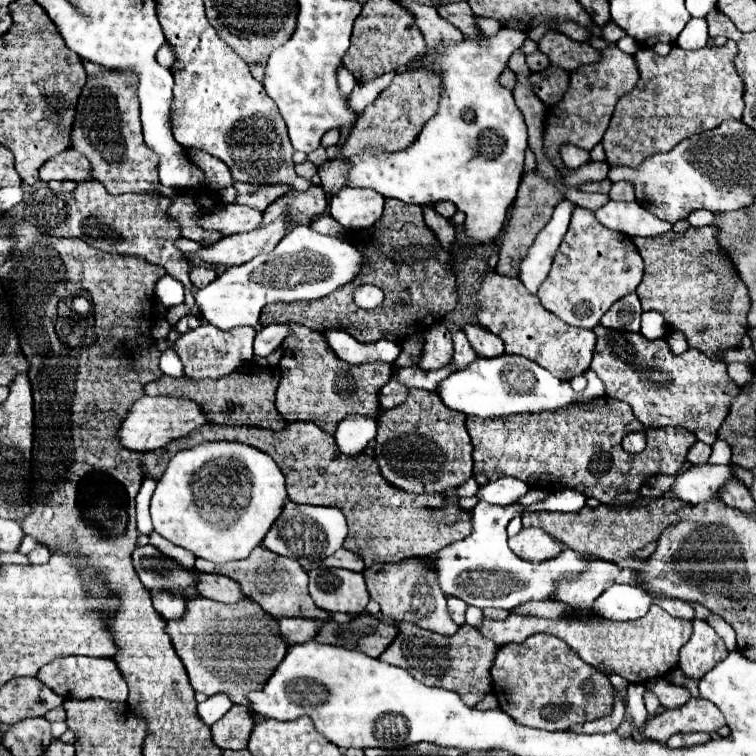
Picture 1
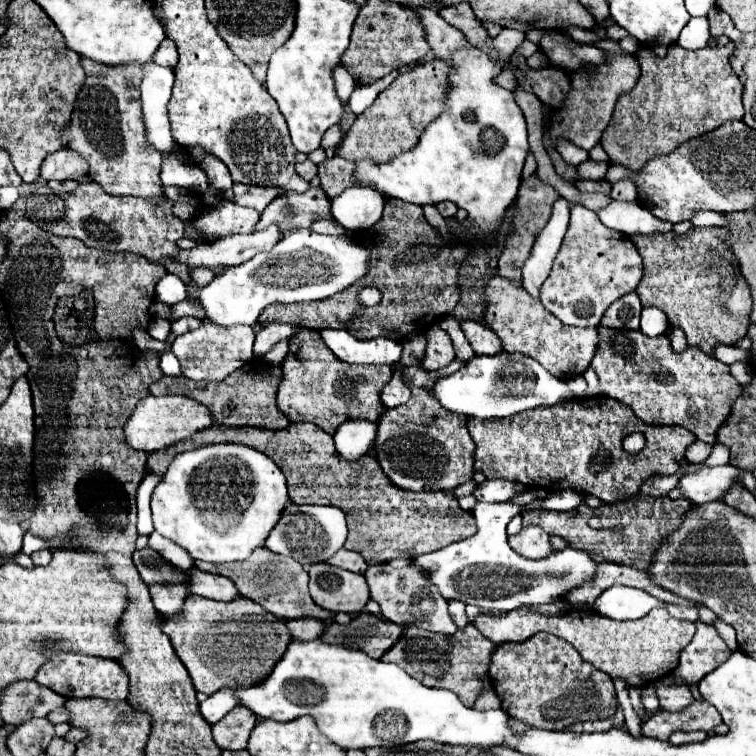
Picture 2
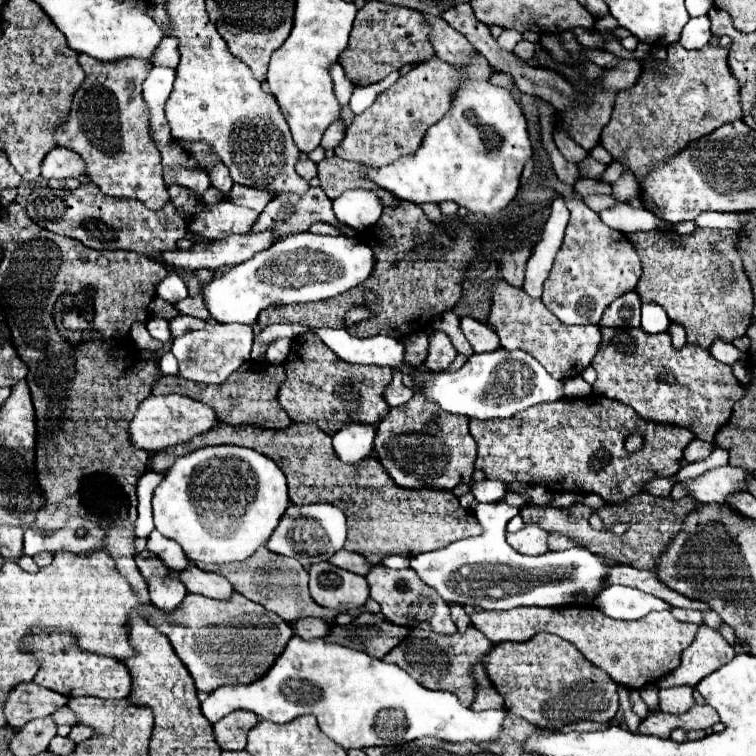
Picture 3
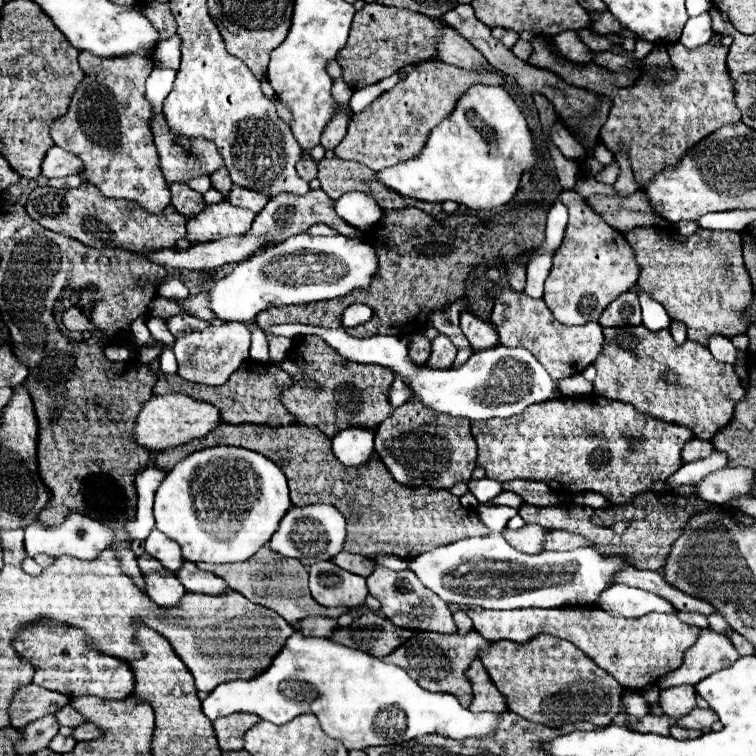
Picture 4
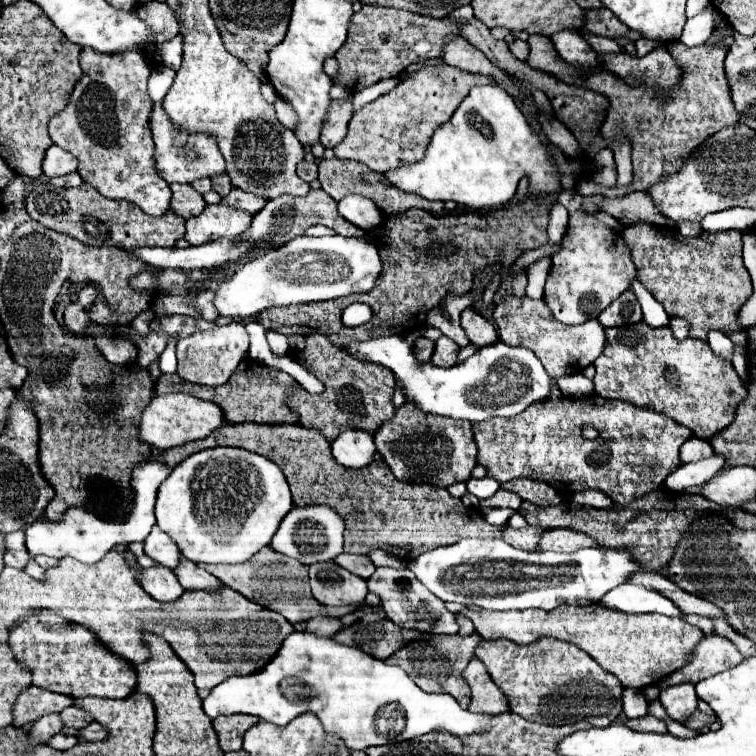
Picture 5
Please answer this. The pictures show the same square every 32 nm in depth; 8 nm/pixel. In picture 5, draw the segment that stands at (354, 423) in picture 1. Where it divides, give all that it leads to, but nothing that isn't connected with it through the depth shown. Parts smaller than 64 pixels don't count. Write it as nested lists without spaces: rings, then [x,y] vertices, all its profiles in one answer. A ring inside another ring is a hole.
[[[346,430],[332,442],[334,458],[348,468],[364,468],[374,460],[374,436],[364,430]]]

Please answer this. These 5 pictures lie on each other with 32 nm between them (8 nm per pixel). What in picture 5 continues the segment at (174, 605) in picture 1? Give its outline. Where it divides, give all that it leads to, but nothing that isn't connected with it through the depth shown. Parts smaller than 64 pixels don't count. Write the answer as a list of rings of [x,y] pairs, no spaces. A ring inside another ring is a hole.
[[[156,566],[156,568],[142,570],[140,582],[142,582],[142,588],[144,588],[156,602],[162,602],[162,604],[176,602],[176,600],[184,594],[184,588],[182,588],[180,582],[176,580],[174,572],[168,570],[168,568],[164,568],[164,566]]]

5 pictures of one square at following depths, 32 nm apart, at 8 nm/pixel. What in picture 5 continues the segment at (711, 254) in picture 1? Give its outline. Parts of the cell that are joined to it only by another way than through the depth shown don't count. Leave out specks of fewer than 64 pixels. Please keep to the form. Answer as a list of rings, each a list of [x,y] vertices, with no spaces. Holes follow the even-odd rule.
[[[634,224],[628,226],[622,232],[622,236],[632,250],[632,258],[638,268],[638,280],[664,306],[668,316],[684,318],[690,324],[690,338],[698,338],[706,342],[710,330],[718,330],[722,334],[732,334],[742,330],[738,322],[738,312],[752,296],[752,282],[748,270],[742,264],[742,234],[738,230],[726,230],[714,234],[702,230],[698,236],[686,238],[666,228],[658,228],[650,224]]]

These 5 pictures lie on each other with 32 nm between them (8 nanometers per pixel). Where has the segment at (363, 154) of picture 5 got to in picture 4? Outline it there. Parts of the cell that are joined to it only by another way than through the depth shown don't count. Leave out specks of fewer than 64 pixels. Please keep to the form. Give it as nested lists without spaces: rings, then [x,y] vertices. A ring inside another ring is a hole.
[[[438,58],[422,62],[404,78],[400,78],[400,82],[392,90],[380,94],[366,110],[352,116],[346,138],[334,148],[334,154],[344,160],[366,164],[370,170],[382,170],[402,162],[404,158],[418,156],[428,138],[428,132],[452,112],[456,100],[470,84],[484,82],[486,85],[504,86],[507,80],[507,76],[499,73],[487,73],[480,78]]]

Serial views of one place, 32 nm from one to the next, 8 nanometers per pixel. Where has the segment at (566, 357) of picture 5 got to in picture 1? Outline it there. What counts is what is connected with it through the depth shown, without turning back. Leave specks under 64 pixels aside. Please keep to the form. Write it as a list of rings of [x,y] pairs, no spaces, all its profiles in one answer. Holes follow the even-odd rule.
[[[486,272],[478,286],[478,324],[502,338],[508,354],[524,356],[542,368],[550,370],[560,380],[572,380],[590,368],[596,334],[592,330],[564,324],[548,312],[538,296],[530,294],[518,278],[506,278],[496,272]]]

